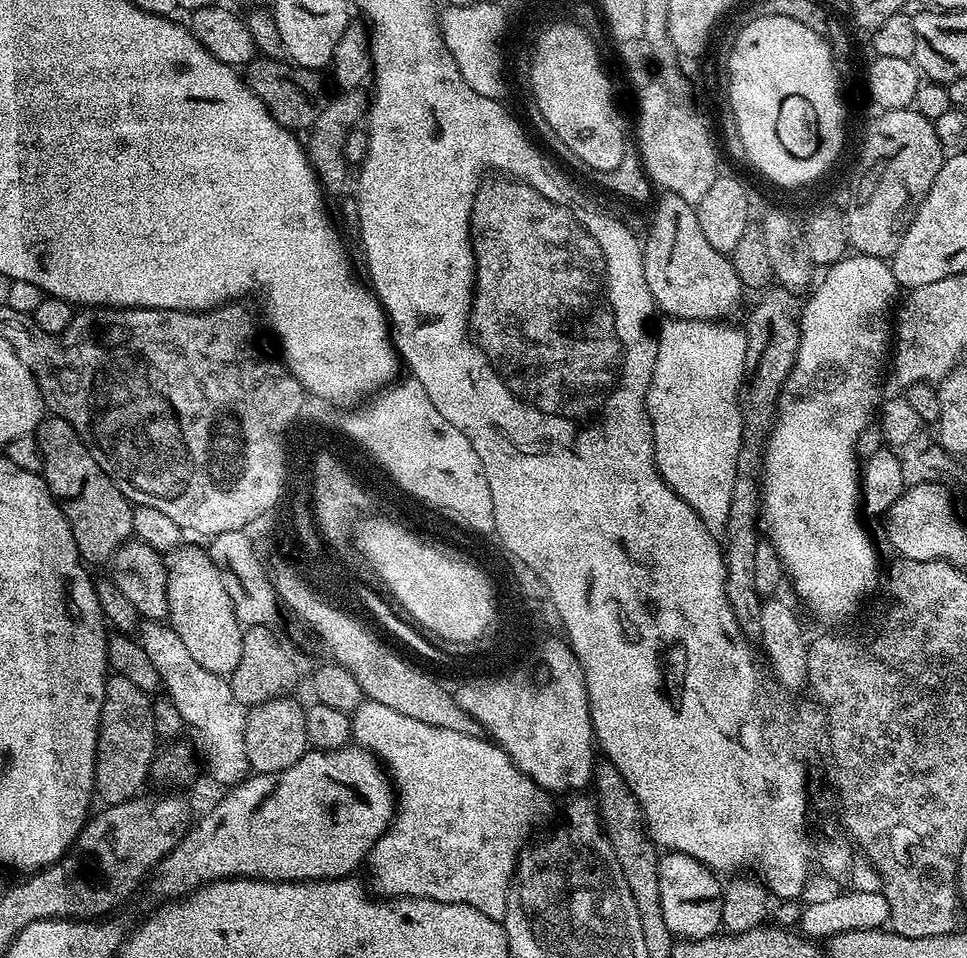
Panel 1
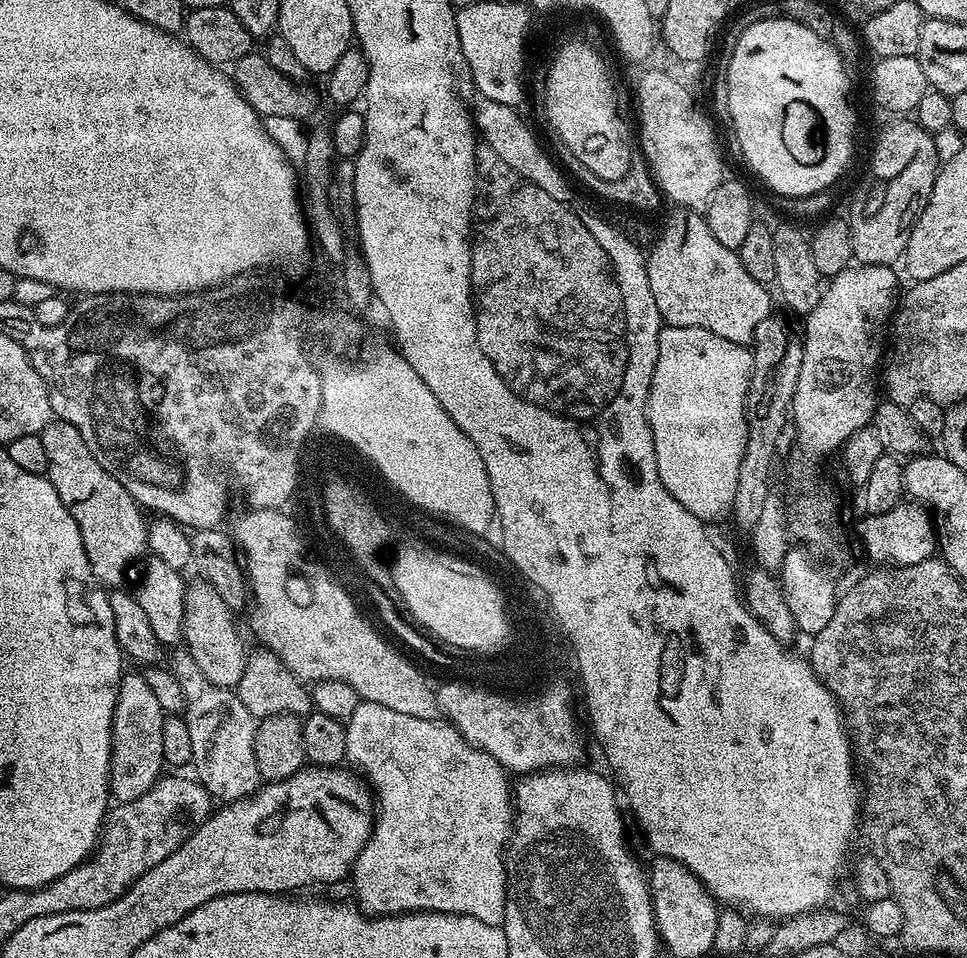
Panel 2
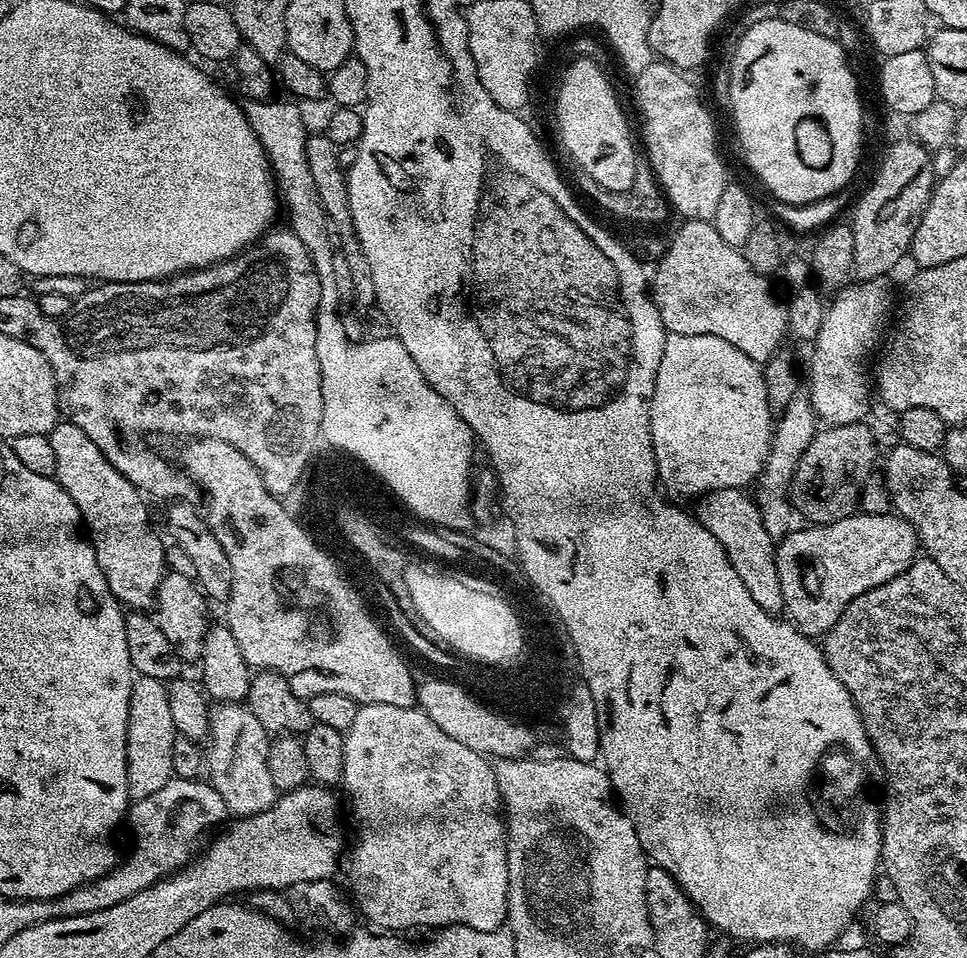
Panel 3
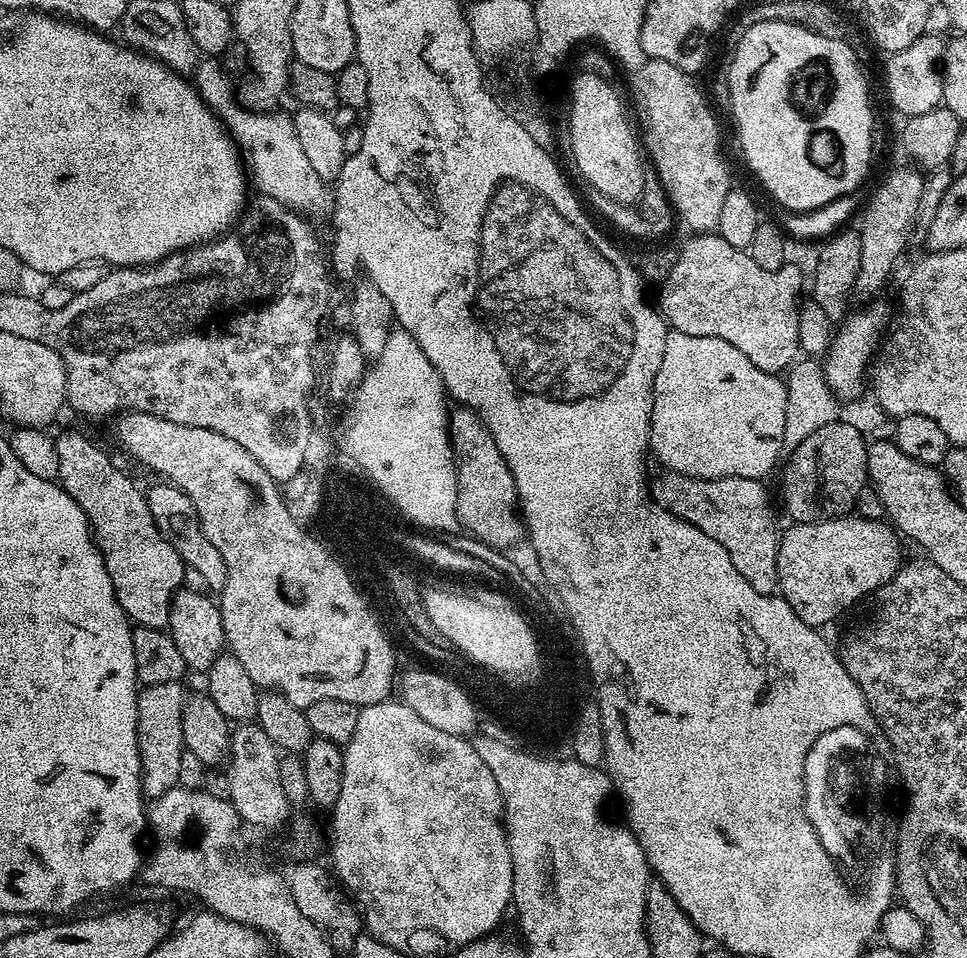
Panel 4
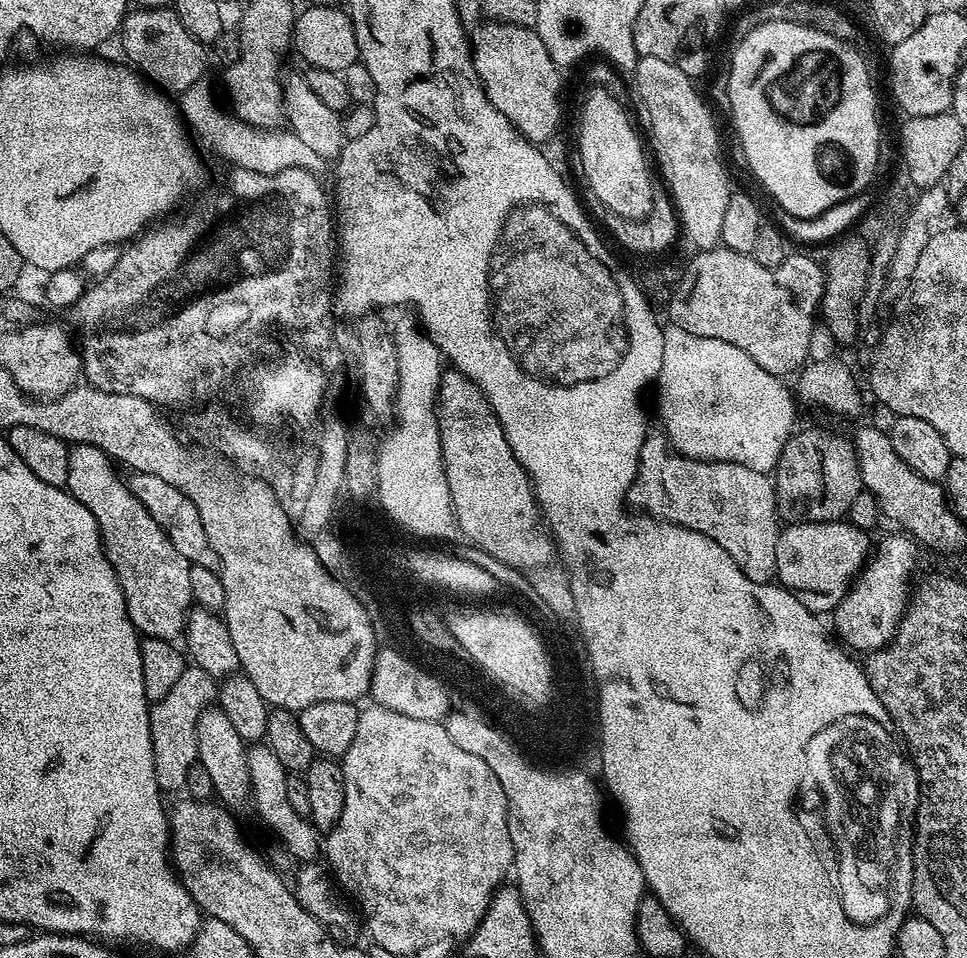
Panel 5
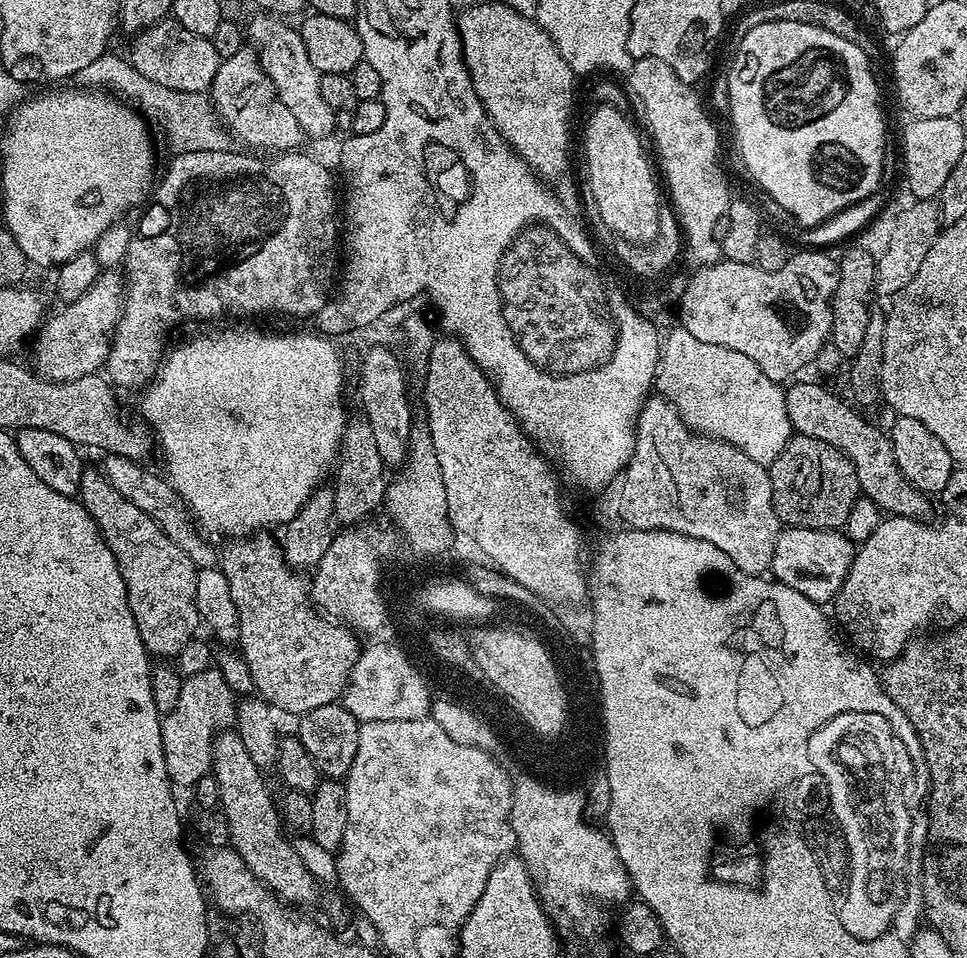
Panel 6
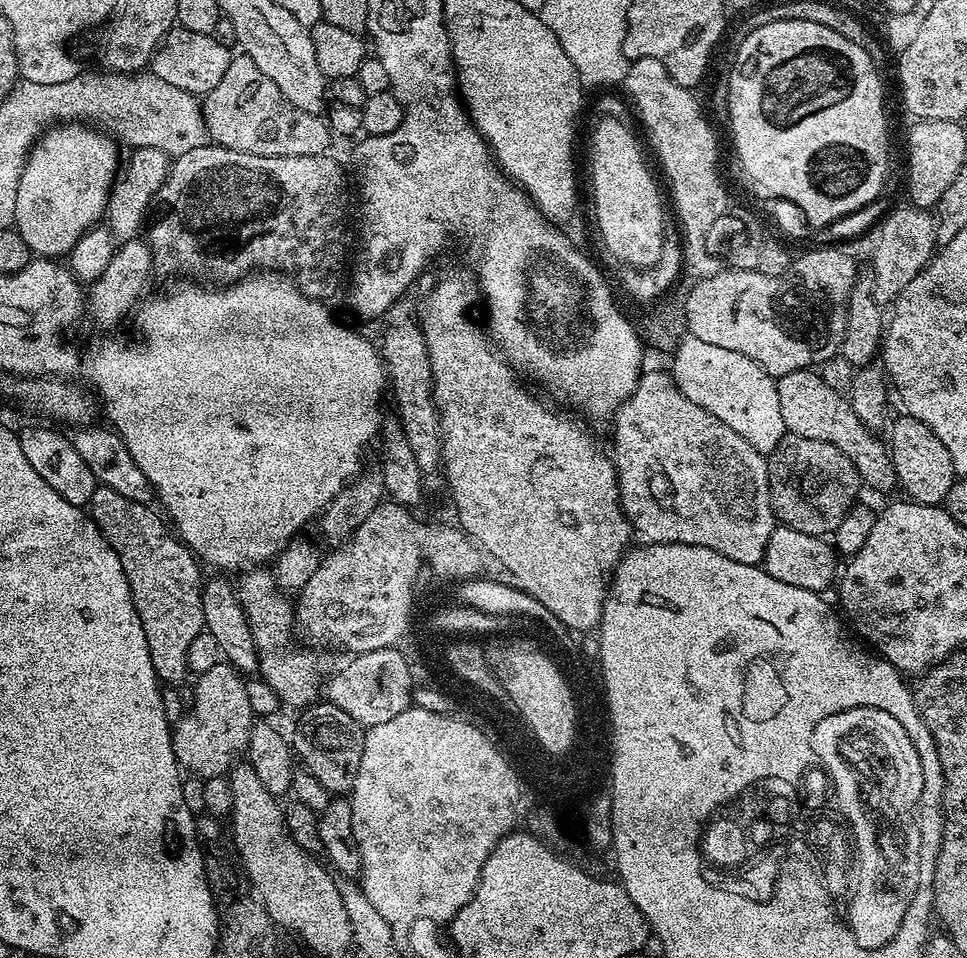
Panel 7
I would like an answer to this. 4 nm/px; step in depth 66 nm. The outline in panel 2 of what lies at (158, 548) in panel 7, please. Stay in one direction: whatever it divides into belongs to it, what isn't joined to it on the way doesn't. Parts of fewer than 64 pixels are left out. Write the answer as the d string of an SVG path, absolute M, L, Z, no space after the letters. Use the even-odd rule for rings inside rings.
M53 418L42 429L40 437L42 447L50 458L47 478L54 490L58 490L62 506L66 506L74 522L78 522L82 546L86 550L86 558L90 558L94 574L105 588L119 589L123 585L120 583L123 582L128 567L149 551L149 521L146 519L145 509L136 503L126 486L122 486L122 482L111 476L102 466L102 462L94 458L90 446L86 446L86 438L82 438L82 434L78 434L78 430L70 426L70 422Z

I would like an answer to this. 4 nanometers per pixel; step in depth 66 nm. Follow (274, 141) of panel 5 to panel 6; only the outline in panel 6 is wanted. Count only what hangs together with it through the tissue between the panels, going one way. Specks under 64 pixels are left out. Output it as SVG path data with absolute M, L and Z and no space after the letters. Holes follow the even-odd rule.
M105 54L90 62L86 70L76 75L75 83L80 86L99 86L135 106L149 125L155 126L158 132L160 127L160 132L168 143L169 153L179 154L198 150L233 151L234 137L214 115L208 92L170 90L167 86L158 86L158 82L150 82L150 78L138 74L138 70L134 70L132 63L123 55L112 55Z

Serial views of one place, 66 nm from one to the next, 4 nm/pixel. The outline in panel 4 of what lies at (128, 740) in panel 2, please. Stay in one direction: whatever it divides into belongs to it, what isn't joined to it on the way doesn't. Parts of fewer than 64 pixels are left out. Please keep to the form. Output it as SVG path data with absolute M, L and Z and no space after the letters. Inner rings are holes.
M166 682L162 686L144 686L138 692L138 750L140 751L140 783L145 797L166 794L179 782L178 770L184 747L185 685Z

